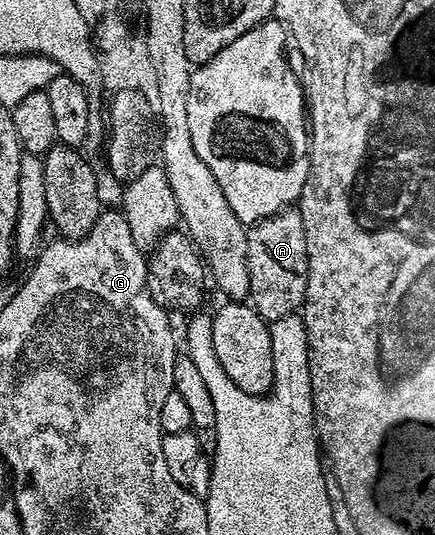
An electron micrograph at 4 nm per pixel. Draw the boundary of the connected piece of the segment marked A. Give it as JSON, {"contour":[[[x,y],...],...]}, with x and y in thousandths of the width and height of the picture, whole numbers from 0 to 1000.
{"contour":[[[662,387],[648,398],[600,409],[568,428],[568,490],[572,492],[575,568],[621,604],[680,583],[694,572],[706,542],[706,441],[685,389]]]}

